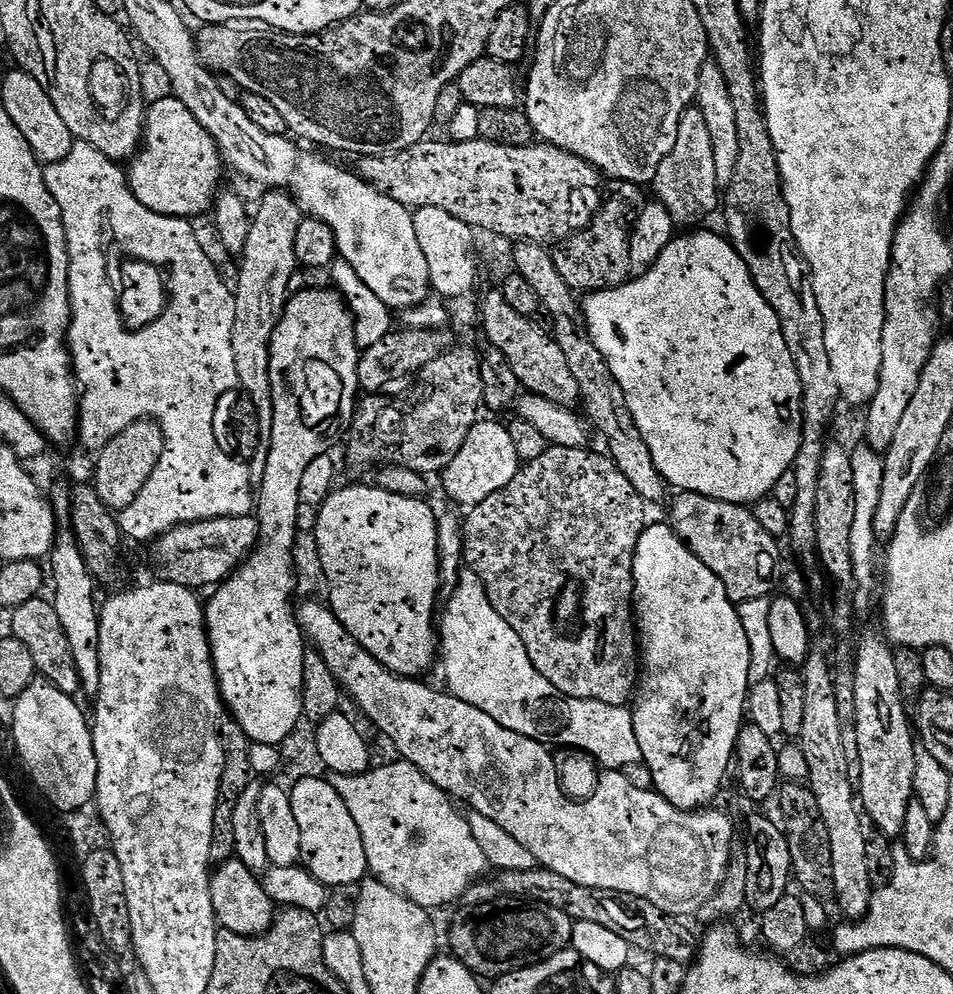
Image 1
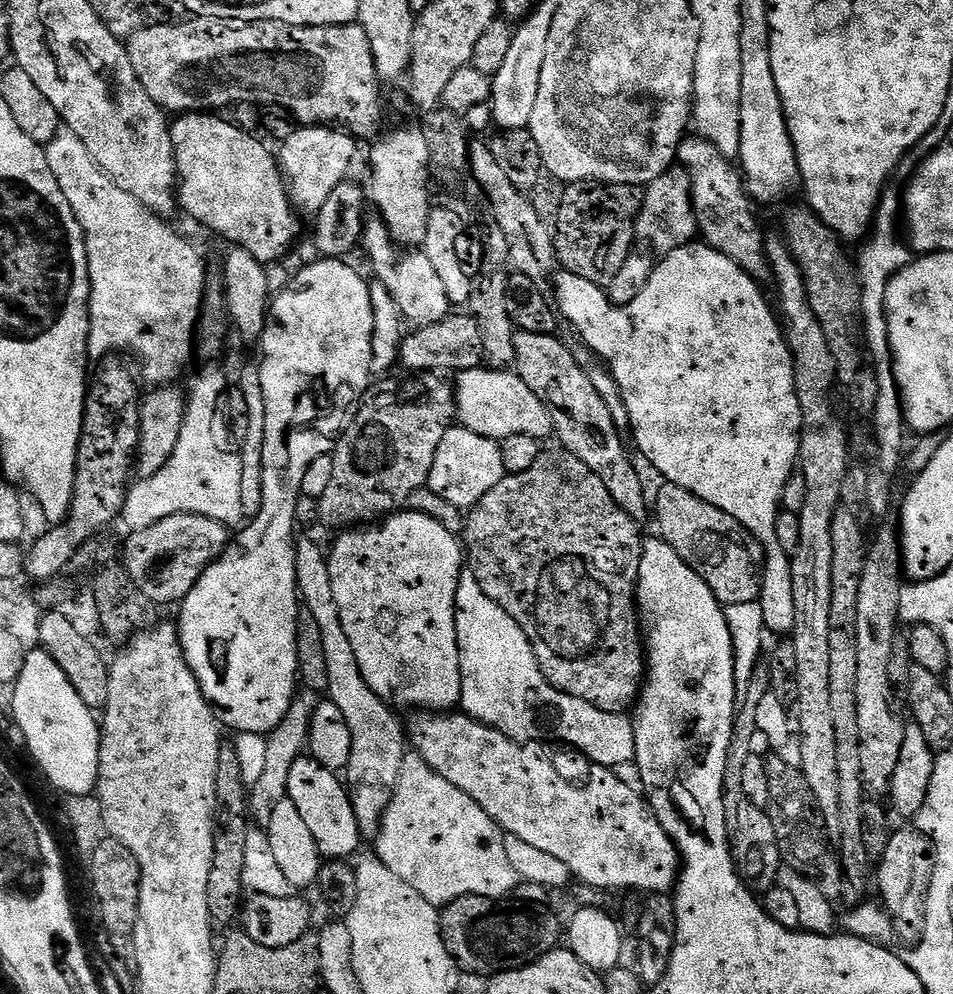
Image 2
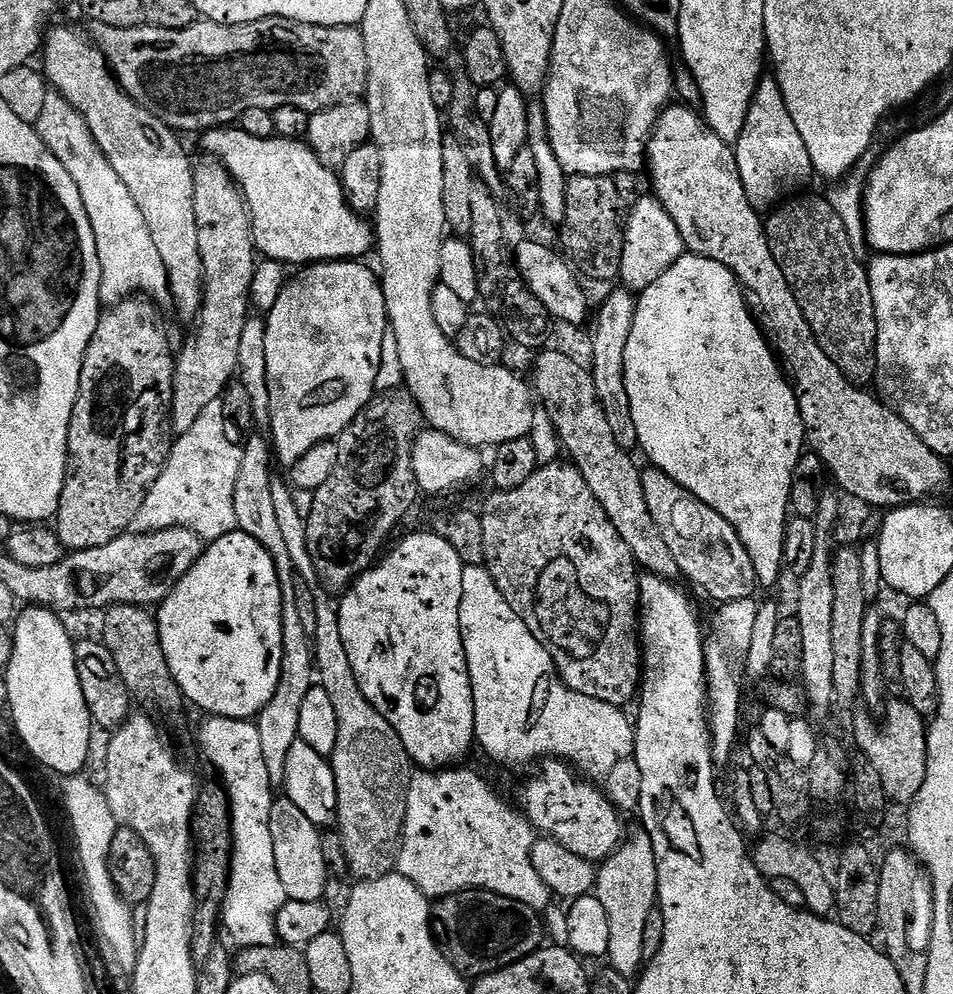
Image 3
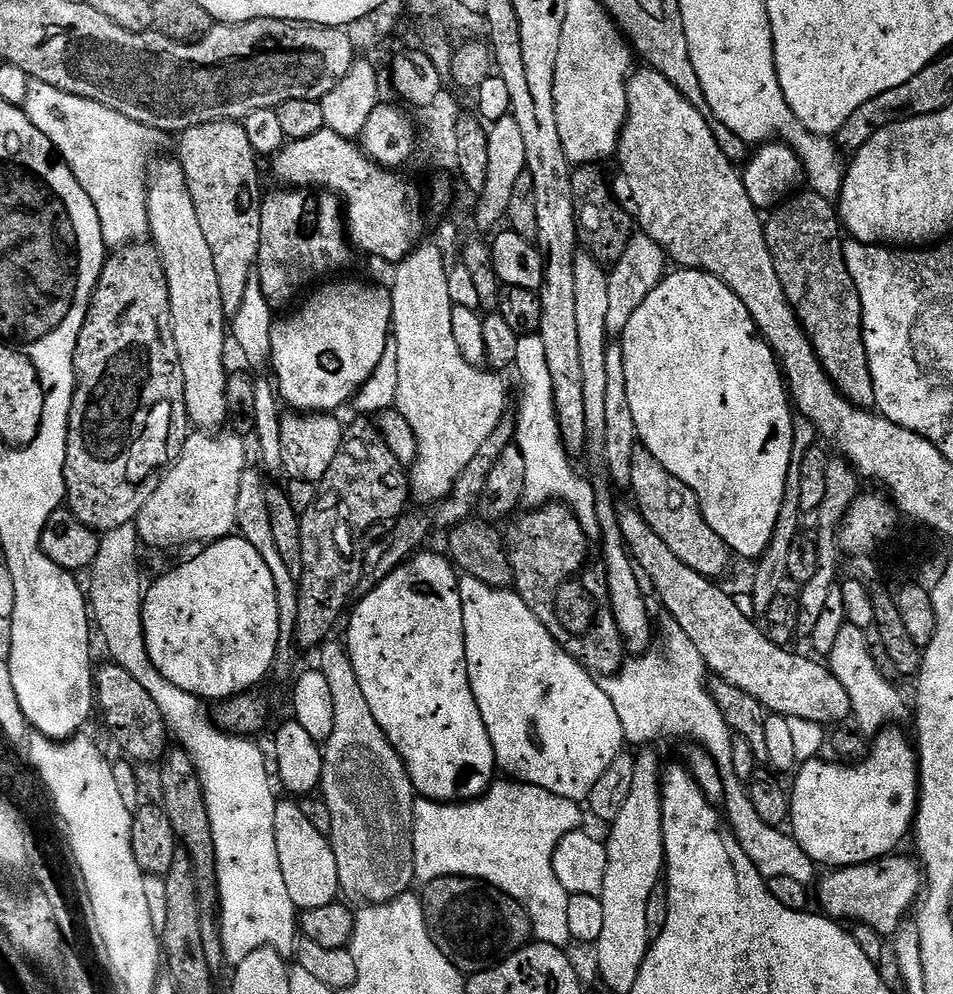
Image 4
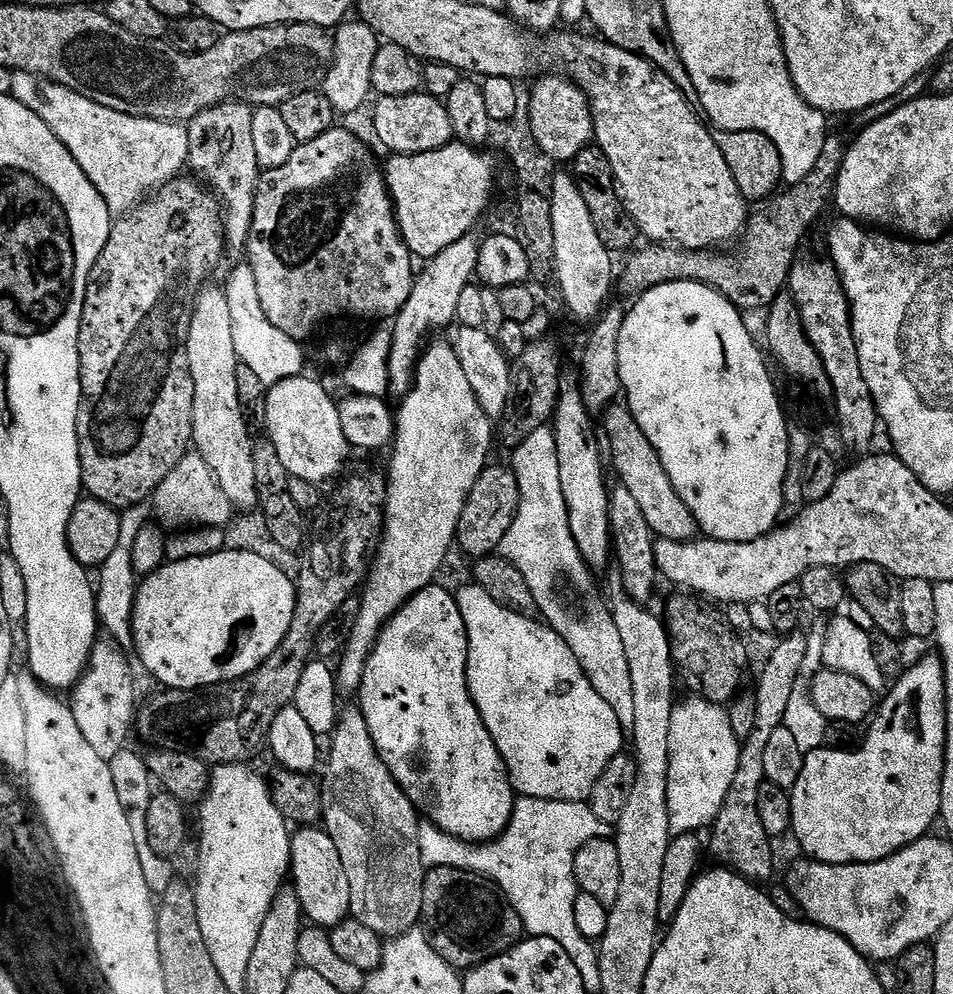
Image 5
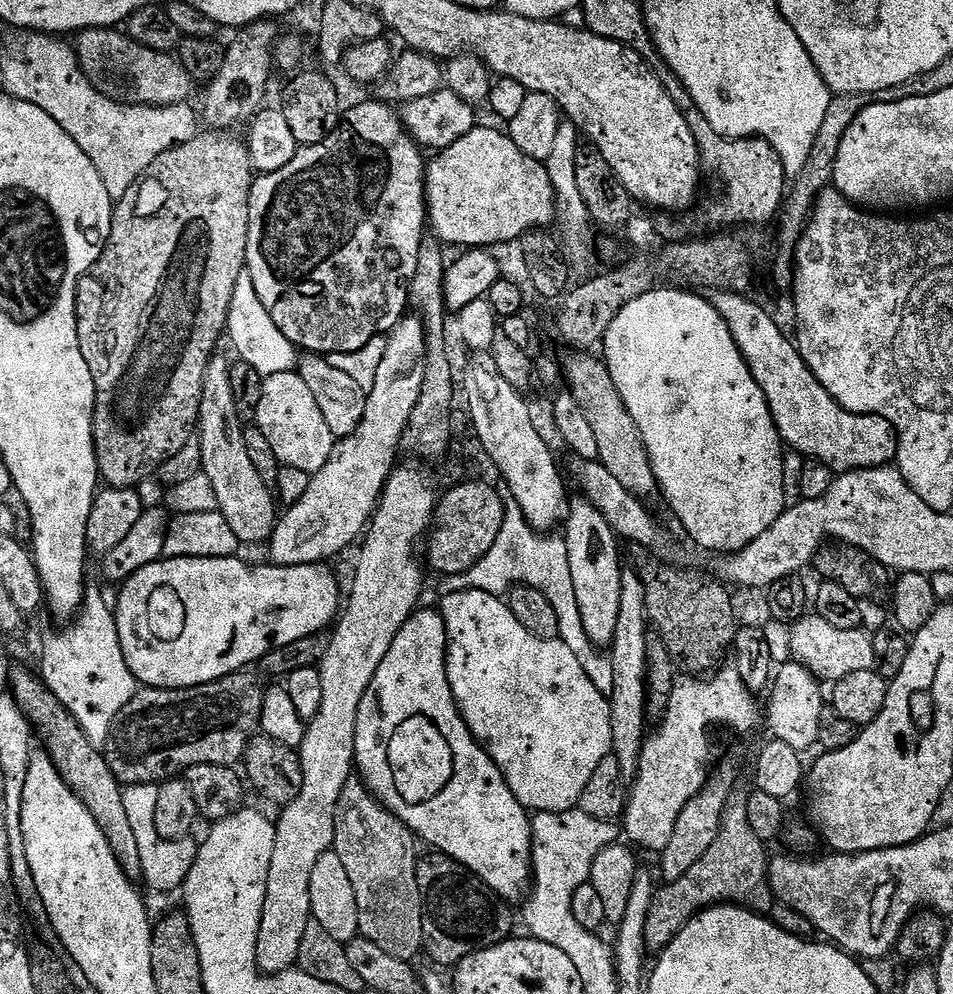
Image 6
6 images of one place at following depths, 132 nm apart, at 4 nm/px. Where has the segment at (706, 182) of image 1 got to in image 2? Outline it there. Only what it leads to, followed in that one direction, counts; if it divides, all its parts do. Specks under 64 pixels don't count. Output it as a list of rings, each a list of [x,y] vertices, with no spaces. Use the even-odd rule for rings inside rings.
[[[673,166],[643,189],[640,213],[636,216],[637,241],[645,240],[649,249],[667,254],[693,243],[697,236],[696,211],[692,205],[692,183],[683,167]]]

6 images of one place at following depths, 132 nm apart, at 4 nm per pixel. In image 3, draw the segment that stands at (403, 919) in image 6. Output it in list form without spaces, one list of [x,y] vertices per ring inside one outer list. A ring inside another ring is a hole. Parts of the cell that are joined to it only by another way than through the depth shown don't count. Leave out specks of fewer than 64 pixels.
[[[320,590],[316,592],[317,598],[317,614],[318,628],[314,635],[314,651],[316,654],[316,676],[318,677],[319,687],[326,690],[326,694],[330,694],[330,702],[334,706],[334,711],[338,713],[338,743],[334,746],[334,754],[330,757],[332,769],[334,770],[334,782],[338,790],[338,806],[336,807],[336,823],[335,827],[342,838],[345,847],[346,862],[348,863],[348,871],[352,876],[356,875],[357,881],[378,879],[380,876],[387,876],[396,867],[396,860],[400,857],[400,849],[404,842],[404,823],[406,822],[406,806],[408,805],[408,787],[414,775],[414,765],[410,754],[406,754],[406,746],[402,746],[402,738],[394,730],[394,726],[390,726],[390,722],[386,722],[386,718],[382,718],[382,714],[378,714],[378,710],[374,710],[374,706],[370,706],[370,702],[366,698],[366,694],[362,694],[362,686],[358,686],[358,678],[354,678],[354,669],[350,666],[350,658],[346,655],[346,645],[342,642],[342,630],[340,629],[340,610],[338,600],[331,591]]]

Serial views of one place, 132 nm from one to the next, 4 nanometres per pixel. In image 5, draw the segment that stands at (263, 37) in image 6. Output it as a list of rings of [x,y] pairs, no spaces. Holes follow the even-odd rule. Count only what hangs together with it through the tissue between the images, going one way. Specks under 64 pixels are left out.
[[[229,102],[213,108],[202,110],[193,120],[187,121],[188,129],[188,162],[187,167],[197,172],[195,175],[210,189],[213,196],[220,201],[224,221],[224,242],[229,249],[243,249],[248,242],[250,226],[254,218],[254,198],[256,184],[260,181],[262,170],[254,154],[253,109],[247,104]]]

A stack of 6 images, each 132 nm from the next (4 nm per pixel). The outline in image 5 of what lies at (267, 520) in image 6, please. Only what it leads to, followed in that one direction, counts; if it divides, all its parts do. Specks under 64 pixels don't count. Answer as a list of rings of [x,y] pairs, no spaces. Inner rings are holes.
[[[205,286],[196,297],[186,338],[186,358],[190,366],[190,378],[194,382],[194,450],[203,458],[206,466],[210,466],[222,494],[226,494],[233,509],[240,514],[250,512],[257,507],[258,502],[252,457],[254,440],[248,437],[245,409],[238,398],[238,359],[227,294],[223,287]]]

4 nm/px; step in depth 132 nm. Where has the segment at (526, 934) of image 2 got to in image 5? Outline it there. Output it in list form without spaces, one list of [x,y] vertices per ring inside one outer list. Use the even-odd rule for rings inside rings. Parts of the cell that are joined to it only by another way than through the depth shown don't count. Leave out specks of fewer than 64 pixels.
[[[429,868],[424,873],[422,886],[422,914],[420,924],[426,933],[432,949],[443,958],[447,964],[457,970],[476,968],[490,958],[501,956],[511,950],[515,944],[525,939],[524,923],[512,905],[504,899],[499,888],[484,876],[479,876],[457,868]]]

